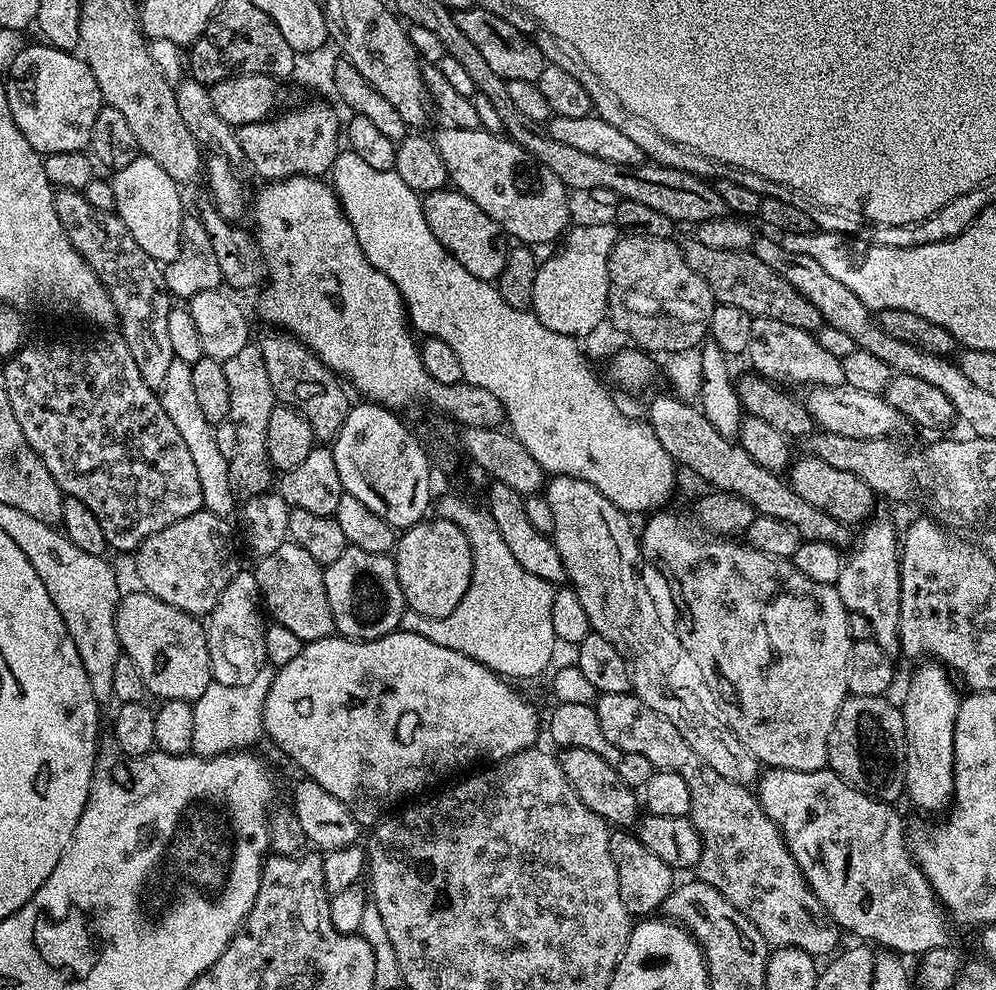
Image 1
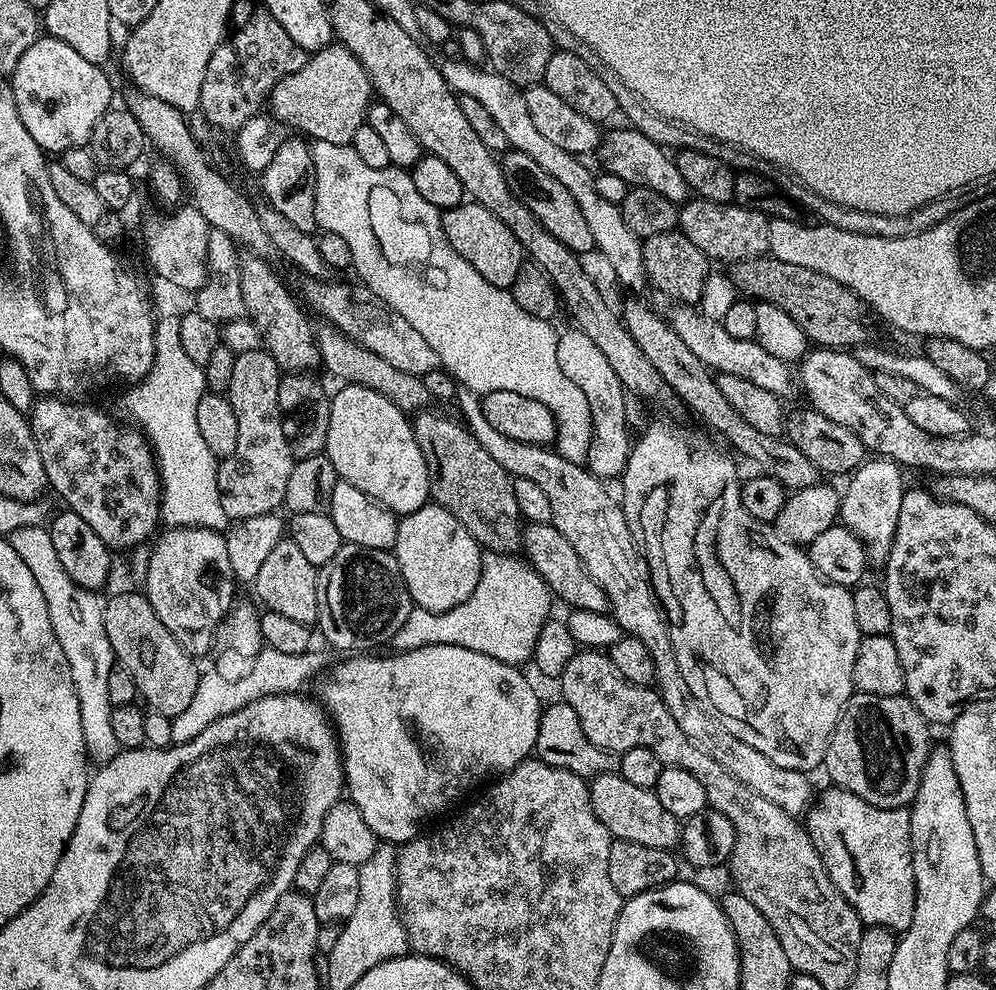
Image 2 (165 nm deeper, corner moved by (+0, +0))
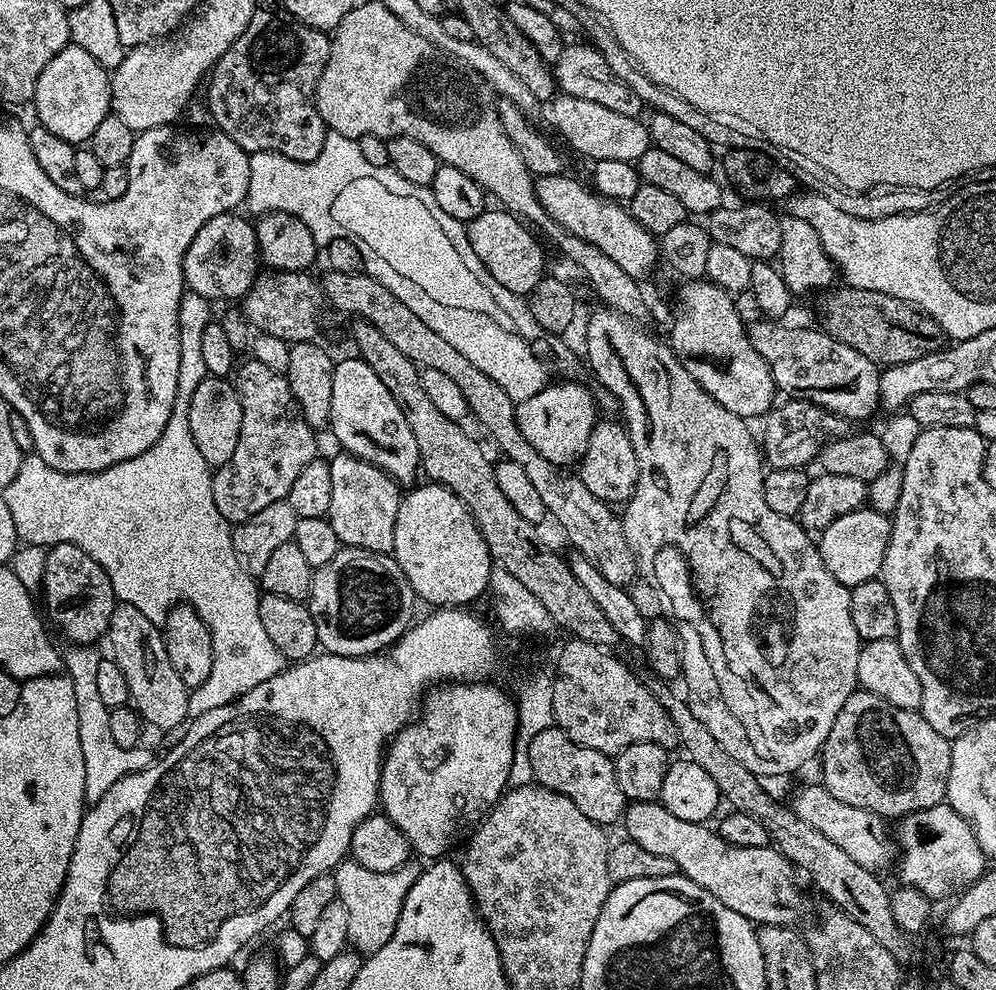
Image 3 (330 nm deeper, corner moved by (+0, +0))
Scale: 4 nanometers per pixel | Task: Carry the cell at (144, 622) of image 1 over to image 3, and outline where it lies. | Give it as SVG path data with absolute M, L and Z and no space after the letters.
M117 603L114 614L110 614L110 626L106 633L106 641L112 647L111 659L116 661L122 674L126 674L126 686L131 703L140 714L140 719L145 725L153 724L156 728L176 728L183 725L189 719L188 697L190 689L184 685L182 678L174 674L174 666L170 666L170 658L166 658L166 646L161 629L141 614L134 610L134 606Z

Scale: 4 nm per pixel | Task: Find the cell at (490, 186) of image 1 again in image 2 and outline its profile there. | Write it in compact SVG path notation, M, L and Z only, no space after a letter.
M515 150L503 153L502 163L506 186L514 190L518 202L522 202L522 206L526 206L530 214L534 214L534 218L538 218L538 222L542 222L542 226L546 226L546 230L550 230L550 234L558 238L558 242L562 242L571 252L577 254L595 249L594 234L590 234L586 227L586 218L582 210L578 210L578 202L574 202L570 190L566 190L566 186L562 186L562 182L558 182L554 174L546 174L546 170L542 170L542 166L538 166L538 162L530 158L530 154Z

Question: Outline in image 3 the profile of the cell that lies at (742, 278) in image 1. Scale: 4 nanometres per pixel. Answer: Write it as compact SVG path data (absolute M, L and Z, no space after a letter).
M836 286L824 298L820 304L823 331L829 332L835 340L846 342L846 346L858 350L858 354L866 354L866 358L878 366L914 362L914 358L939 352L945 347L944 332L930 316L890 294Z

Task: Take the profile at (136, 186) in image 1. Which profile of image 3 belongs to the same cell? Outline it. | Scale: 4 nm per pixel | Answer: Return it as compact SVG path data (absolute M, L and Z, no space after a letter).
M235 211L218 214L210 218L210 222L206 222L198 234L194 234L194 242L190 242L190 250L186 250L184 255L184 283L187 291L202 294L202 298L213 302L236 302L250 290L258 275L256 230L251 219L243 220L236 215L240 214Z

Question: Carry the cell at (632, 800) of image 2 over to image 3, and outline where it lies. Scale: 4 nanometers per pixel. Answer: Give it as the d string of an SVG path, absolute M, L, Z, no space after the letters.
M634 800L625 807L622 825L627 839L638 842L638 846L670 858L677 873L688 876L690 882L710 890L722 906L730 906L734 914L742 914L753 925L782 926L799 925L799 920L808 912L804 892L796 881L797 869L775 847L751 848L726 842L719 831L708 829L707 823L695 824L670 814L666 806L654 800Z

